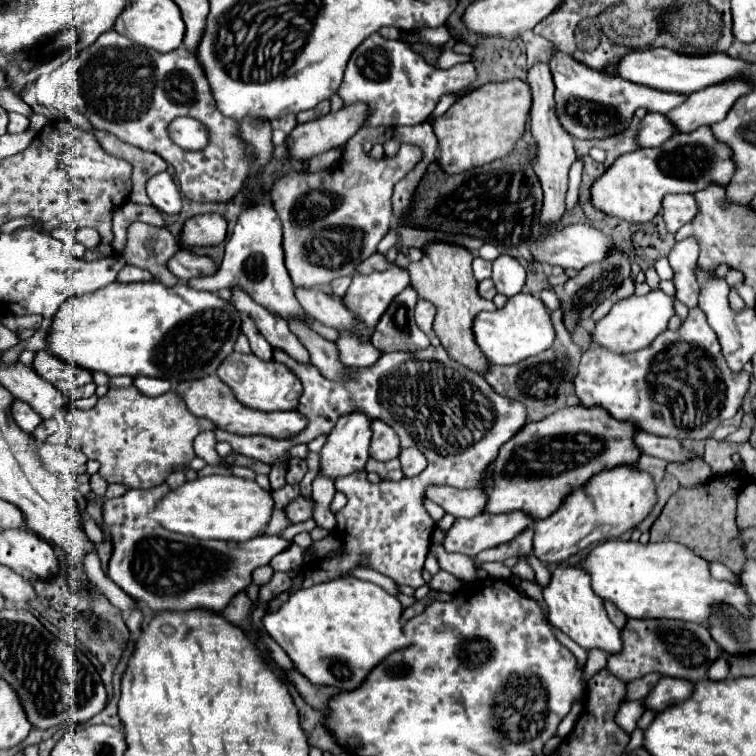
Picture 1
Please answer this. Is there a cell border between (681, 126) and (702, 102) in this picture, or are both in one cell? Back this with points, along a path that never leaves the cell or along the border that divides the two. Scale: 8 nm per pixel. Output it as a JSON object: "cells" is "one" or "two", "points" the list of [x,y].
{"cells":"one","points":[[692,112]]}

